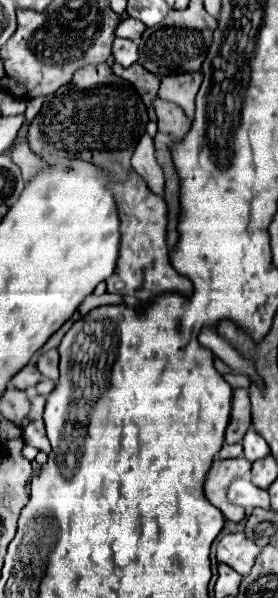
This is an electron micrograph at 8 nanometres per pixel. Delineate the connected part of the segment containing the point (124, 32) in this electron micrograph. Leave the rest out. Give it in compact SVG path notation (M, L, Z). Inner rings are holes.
M123 16L123 20L119 22L115 34L117 34L119 38L137 40L137 38L141 38L143 30L145 30L145 24L143 24L141 20L135 20L135 18L131 18L131 16Z

